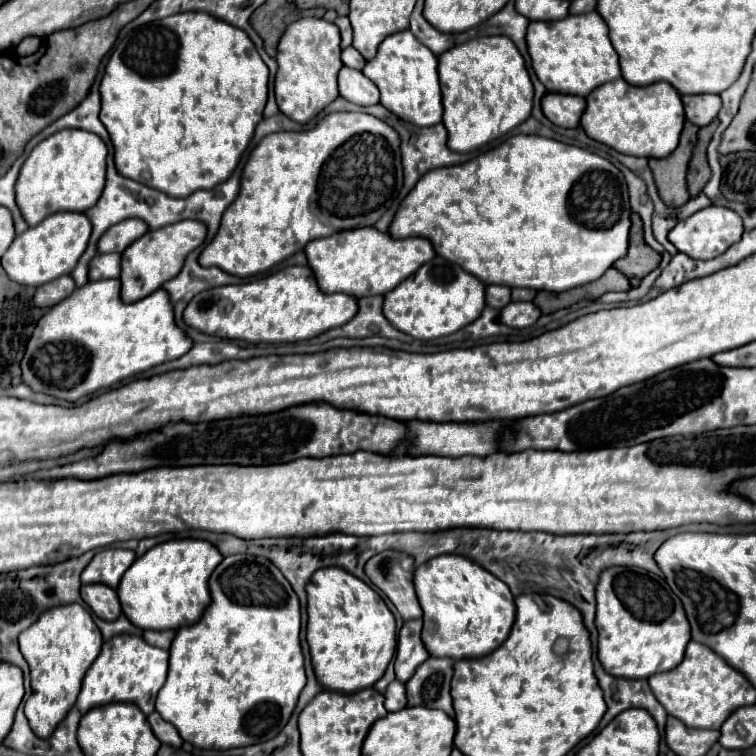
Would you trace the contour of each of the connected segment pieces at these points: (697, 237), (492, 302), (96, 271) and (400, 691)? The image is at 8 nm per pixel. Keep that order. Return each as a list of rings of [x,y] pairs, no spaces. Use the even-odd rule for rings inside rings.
[[[708,206],[696,214],[692,214],[690,218],[678,222],[670,234],[668,240],[678,248],[678,252],[688,254],[690,258],[696,260],[712,260],[720,254],[724,254],[732,244],[736,244],[740,240],[740,236],[744,234],[744,226],[742,226],[742,218],[738,212],[724,208],[724,206]]]
[[[486,286],[486,304],[502,310],[510,302],[510,288],[506,286]]]
[[[96,254],[90,262],[90,280],[120,278],[120,254]]]
[[[398,680],[390,682],[390,686],[388,686],[384,696],[386,696],[386,704],[384,706],[386,706],[388,712],[396,712],[396,710],[402,710],[406,706],[406,688]]]

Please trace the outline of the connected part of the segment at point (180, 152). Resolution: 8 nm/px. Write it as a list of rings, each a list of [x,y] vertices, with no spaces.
[[[182,12],[122,38],[106,64],[100,94],[100,120],[112,138],[118,172],[172,198],[182,198],[196,190],[214,188],[236,170],[262,120],[268,94],[268,66],[244,30],[210,14]]]

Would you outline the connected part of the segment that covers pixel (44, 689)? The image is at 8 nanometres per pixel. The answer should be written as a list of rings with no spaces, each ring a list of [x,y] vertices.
[[[80,604],[54,606],[34,622],[28,630],[20,634],[22,656],[30,666],[32,694],[26,700],[24,712],[30,720],[30,728],[40,738],[48,738],[58,722],[74,706],[80,692],[82,678],[90,664],[96,660],[102,648],[102,632],[94,624],[90,612]]]

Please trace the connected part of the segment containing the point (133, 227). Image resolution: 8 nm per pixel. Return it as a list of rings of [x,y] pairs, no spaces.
[[[132,218],[132,220],[122,220],[114,226],[110,226],[100,242],[98,242],[98,252],[124,252],[134,240],[142,238],[150,228],[146,228],[146,222]]]

